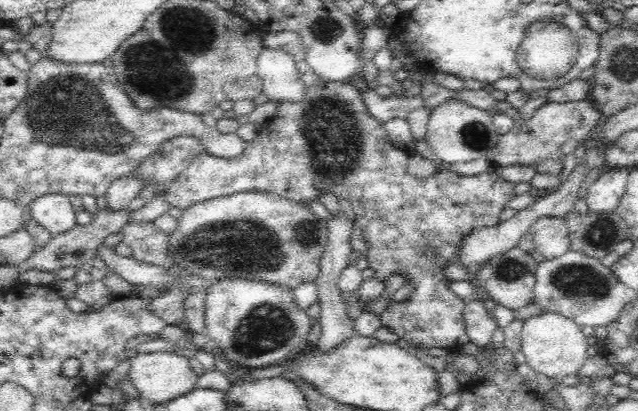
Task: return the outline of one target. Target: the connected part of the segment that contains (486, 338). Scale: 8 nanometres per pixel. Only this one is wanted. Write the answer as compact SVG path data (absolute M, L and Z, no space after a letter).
M486 300L467 302L463 317L468 341L475 343L480 349L487 348L498 326Z

